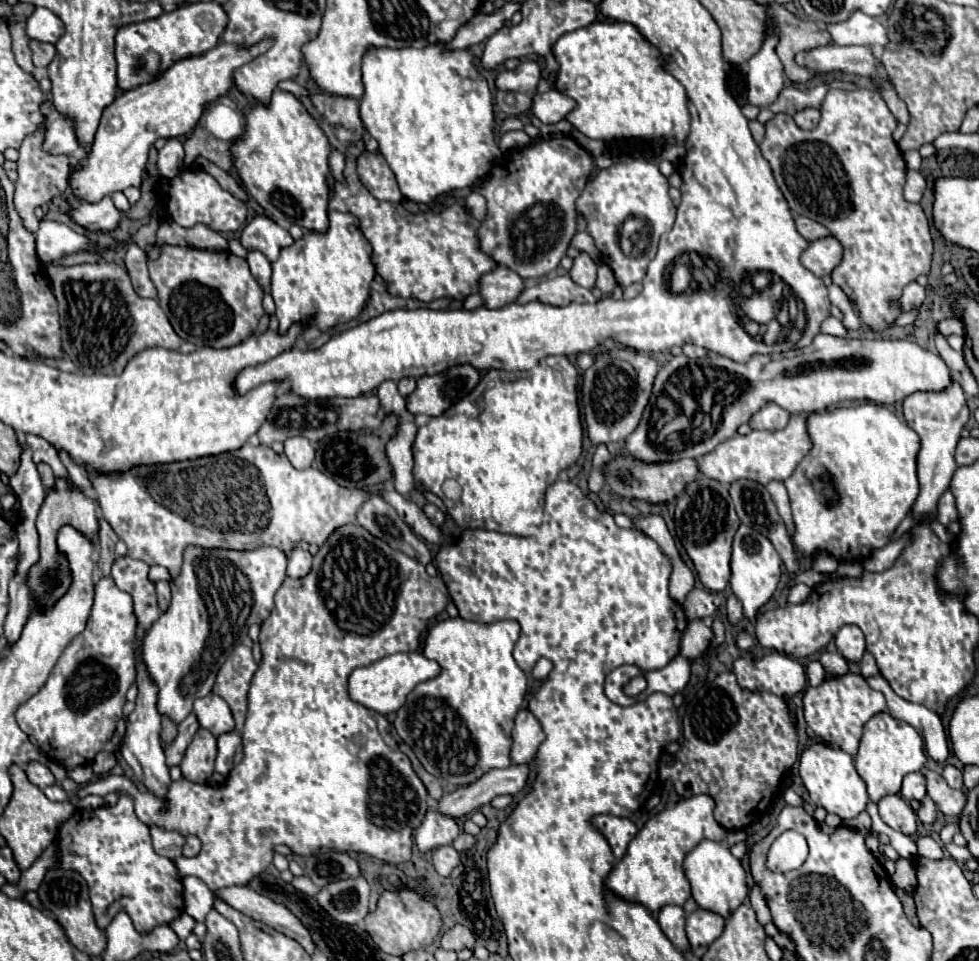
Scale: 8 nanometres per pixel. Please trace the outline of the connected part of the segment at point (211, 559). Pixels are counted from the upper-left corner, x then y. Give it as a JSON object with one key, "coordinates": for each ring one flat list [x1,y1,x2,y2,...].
{"coordinates":[[187,547,183,555,183,567,177,577,171,579,171,605,151,625,143,641,143,661,151,679,159,685,159,713,181,723,199,697,211,693,215,677,233,653,235,645,247,643,247,631,253,623,263,623,273,609,273,595,285,579,287,555,275,547,259,547,251,551,233,549,203,549]]}

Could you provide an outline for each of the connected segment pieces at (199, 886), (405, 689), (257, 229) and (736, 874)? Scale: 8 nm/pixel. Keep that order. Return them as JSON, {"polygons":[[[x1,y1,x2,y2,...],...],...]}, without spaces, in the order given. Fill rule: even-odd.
{"polygons":[[[183,877,183,897,185,897,185,913,191,915,195,921,203,923,205,915,213,907,213,893,199,881,197,877]],[[395,653,395,655,387,655,367,667,361,667,361,669,355,669,349,677,349,697,355,701,355,703,361,703,363,707,371,709,371,711,377,711,381,715,387,715,387,713,393,713,397,711,407,693,411,693,411,689,421,683,421,681,427,681,431,677,435,677,439,673,439,665,437,661,431,661,427,659,423,653]],[[263,215,253,217,241,233,241,245,247,251,249,249,263,251,269,261,275,261,279,257,279,251,291,243,293,243,291,233,277,225,273,219]],[[729,831,727,839,723,843,715,843,715,841,701,841,687,857,685,857,685,873,687,879,691,883,691,891,693,891,693,899,697,901,697,905,701,909,713,911,717,915,721,915,723,919,729,919,729,915,743,903,743,899,747,897,747,881,745,881,745,869,741,867,741,861,737,861,731,853,729,847,743,841,745,839,745,831]]]}

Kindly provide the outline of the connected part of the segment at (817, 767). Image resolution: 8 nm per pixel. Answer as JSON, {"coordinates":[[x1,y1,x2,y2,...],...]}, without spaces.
{"coordinates":[[827,743,809,745,807,749,803,749,799,759,799,775,811,795,811,801,815,805,825,807,829,813,839,815,843,821,855,819,861,811,865,811,867,799,869,799,865,783,857,775,851,755,847,755,843,749,831,747]]}

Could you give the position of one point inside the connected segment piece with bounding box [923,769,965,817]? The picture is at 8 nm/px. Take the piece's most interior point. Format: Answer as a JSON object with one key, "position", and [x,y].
{"position":[950,802]}

